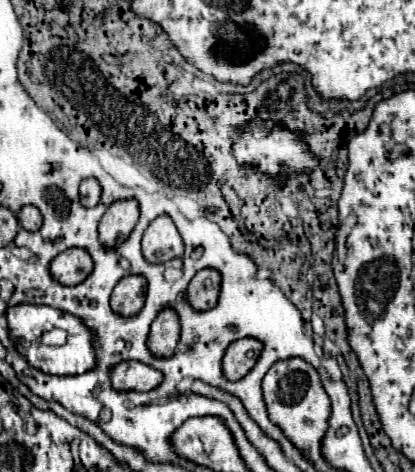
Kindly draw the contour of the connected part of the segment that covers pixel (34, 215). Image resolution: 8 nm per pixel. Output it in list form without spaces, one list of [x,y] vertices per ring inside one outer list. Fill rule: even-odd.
[[[24,206],[18,212],[18,220],[20,220],[20,226],[28,232],[36,232],[42,226],[42,216],[36,206]]]

